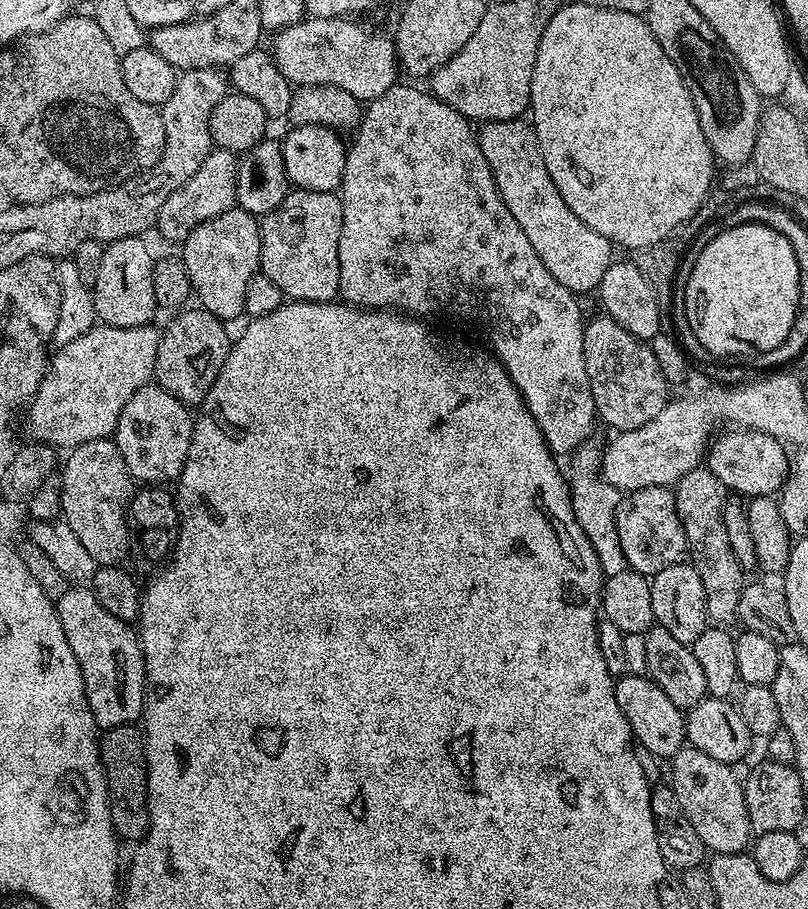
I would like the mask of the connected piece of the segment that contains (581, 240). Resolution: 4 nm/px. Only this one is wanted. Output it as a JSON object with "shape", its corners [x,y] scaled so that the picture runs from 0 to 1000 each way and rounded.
{"shape":[[[652,131],[606,132],[595,135],[592,141],[592,153],[597,169],[601,169],[601,178],[611,191],[611,200],[619,210],[621,222],[626,222],[626,231],[636,235],[636,244],[646,249],[646,257],[656,262],[656,271],[661,271],[661,279],[671,284],[671,293],[700,315],[700,319],[714,323],[736,322],[745,310],[745,301],[760,289],[760,271],[740,253],[730,253],[700,222],[696,222],[696,213],[691,213],[691,205],[686,205],[686,196],[681,196],[681,187],[676,187],[676,178],[671,178],[671,165],[666,161],[663,145]]]}

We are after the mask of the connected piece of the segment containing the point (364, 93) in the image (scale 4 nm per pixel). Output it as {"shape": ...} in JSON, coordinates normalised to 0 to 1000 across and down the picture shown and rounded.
{"shape":[[[377,20],[364,29],[351,31],[340,36],[342,44],[334,50],[337,63],[342,65],[344,77],[363,95],[377,92],[407,92],[418,95],[418,99],[429,99],[447,112],[454,112],[478,103],[493,88],[493,72],[490,69],[490,46],[484,39],[469,35],[465,31],[454,31],[444,26],[441,20]]]}

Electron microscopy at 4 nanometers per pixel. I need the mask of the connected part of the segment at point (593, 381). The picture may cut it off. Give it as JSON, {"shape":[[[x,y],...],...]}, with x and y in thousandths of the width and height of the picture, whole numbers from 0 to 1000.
{"shape":[[[739,345],[724,355],[723,393],[739,459],[746,465],[749,462],[757,473],[790,473],[790,469],[800,469],[800,464],[819,455],[829,439],[829,424],[814,403],[814,394],[809,394],[798,375],[785,372],[777,363],[770,363],[760,350]]]}

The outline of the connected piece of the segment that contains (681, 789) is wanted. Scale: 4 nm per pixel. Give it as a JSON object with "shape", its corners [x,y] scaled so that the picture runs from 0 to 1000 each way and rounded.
{"shape":[[[853,818],[832,833],[829,844],[829,865],[873,934],[884,939],[921,937],[929,927],[932,914],[923,892],[920,861],[913,854],[911,856],[910,846]]]}

